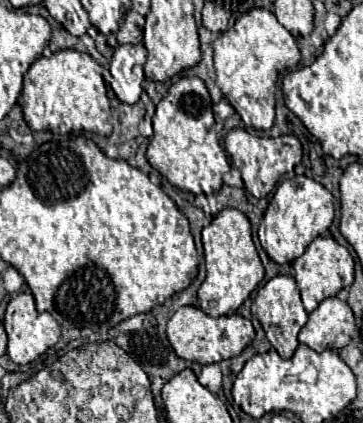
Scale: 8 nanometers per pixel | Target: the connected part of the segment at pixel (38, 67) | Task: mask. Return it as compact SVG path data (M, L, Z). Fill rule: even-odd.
M72 49L58 51L52 57L40 57L28 69L22 89L22 111L32 131L112 133L112 111L106 83L102 79L102 67L88 53Z

